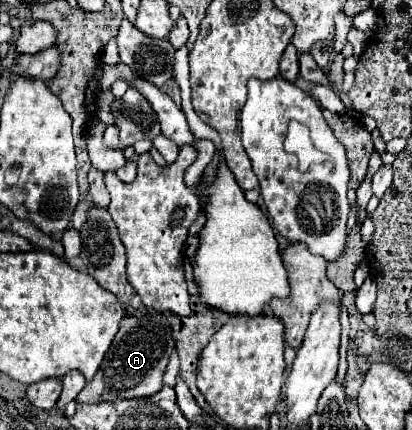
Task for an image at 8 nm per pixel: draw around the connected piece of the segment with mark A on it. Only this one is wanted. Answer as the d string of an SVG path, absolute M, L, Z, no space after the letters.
M153 312L143 318L125 316L95 378L87 382L85 390L77 396L77 402L95 404L95 402L115 402L123 398L127 400L145 398L157 394L163 386L163 374L173 350L175 340L171 336L169 320L163 314Z

